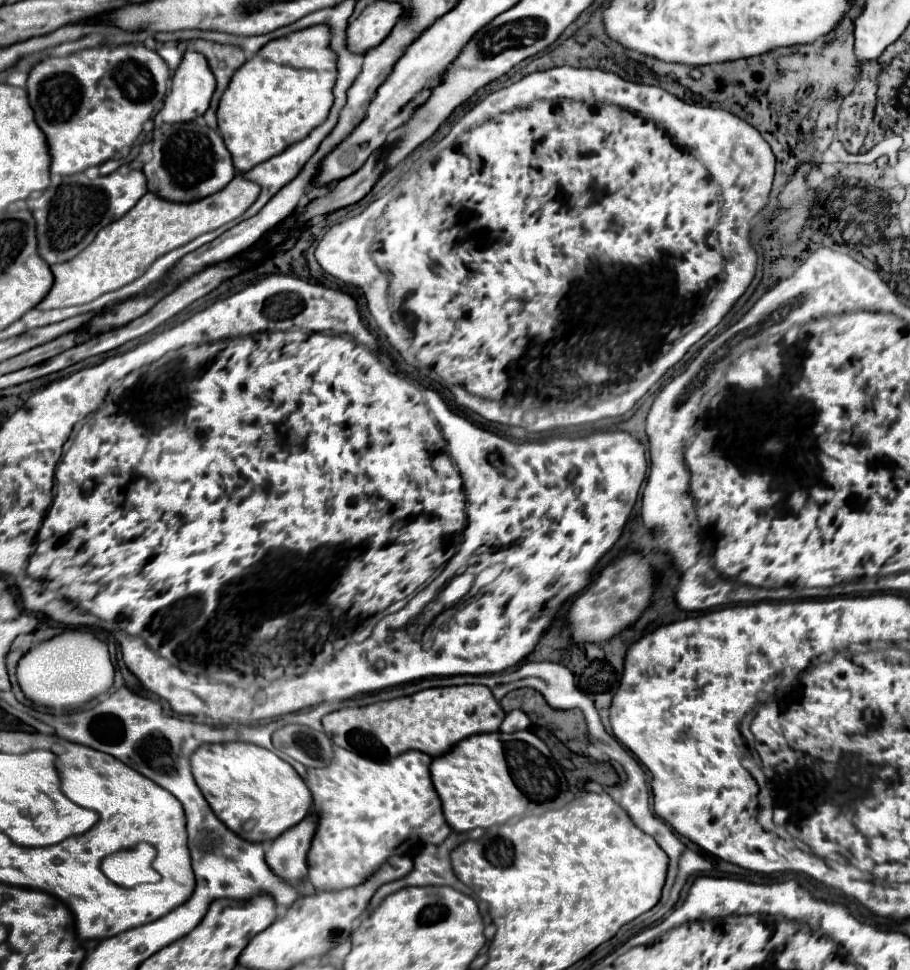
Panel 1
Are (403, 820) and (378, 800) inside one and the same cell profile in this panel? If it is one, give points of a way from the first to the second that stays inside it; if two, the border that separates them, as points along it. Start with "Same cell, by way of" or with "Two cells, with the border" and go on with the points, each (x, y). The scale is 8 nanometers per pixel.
Same cell, by way of (382, 810)

